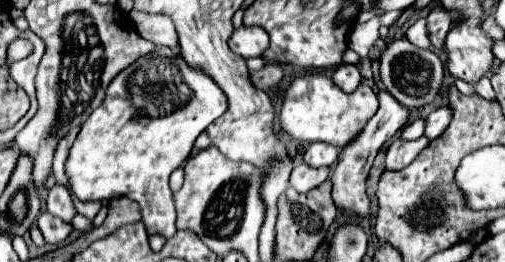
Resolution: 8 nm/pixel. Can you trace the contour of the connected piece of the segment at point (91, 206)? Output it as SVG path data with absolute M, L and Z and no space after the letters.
M72 195L72 201L74 201L74 207L76 207L76 211L78 211L80 215L84 215L86 219L90 219L90 221L96 217L96 213L98 213L98 211L100 211L100 207L102 207L102 203L100 203L100 201L84 203L84 201L76 199L76 195Z

